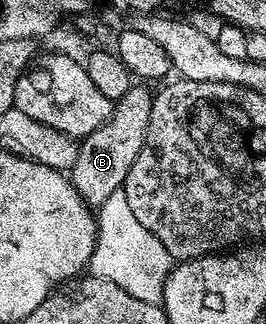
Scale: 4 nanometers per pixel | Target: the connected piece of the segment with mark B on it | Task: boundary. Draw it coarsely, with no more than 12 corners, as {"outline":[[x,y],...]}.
{"outline":[[142,83],[81,138],[68,176],[91,207],[125,186],[154,102]]}

